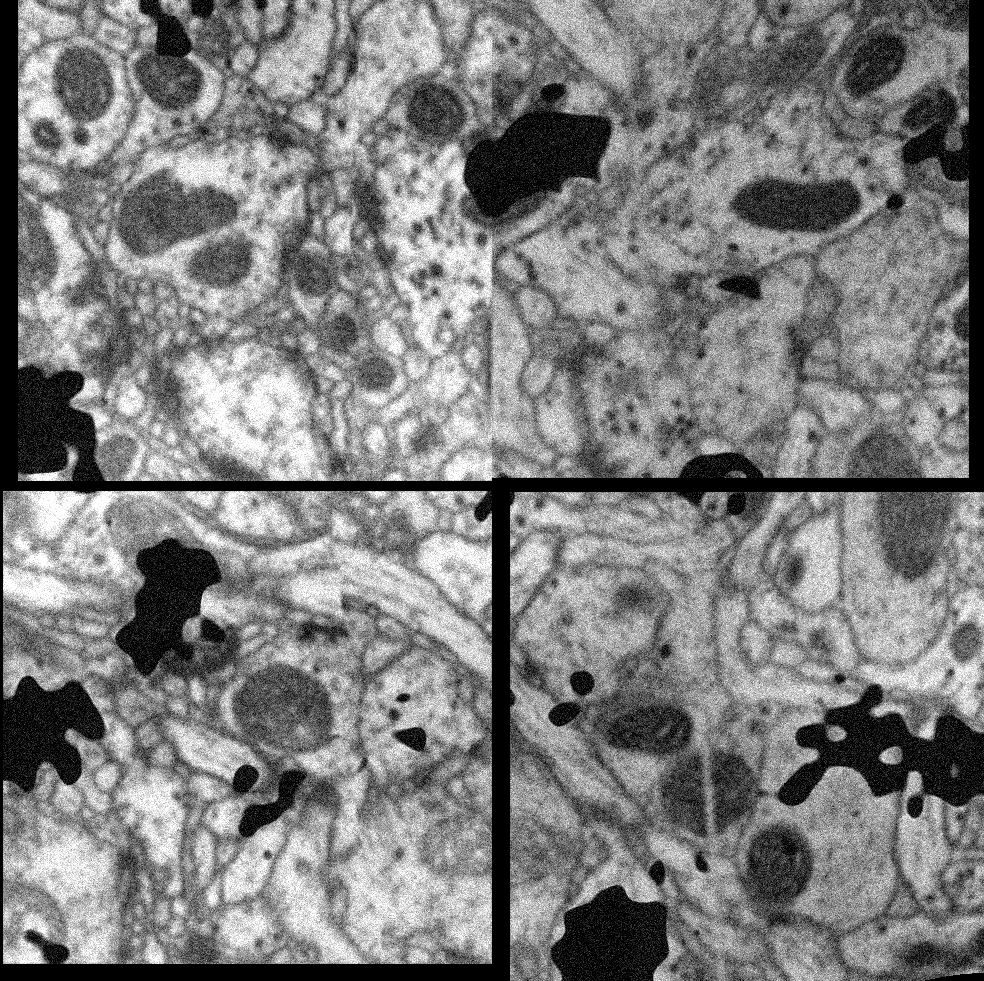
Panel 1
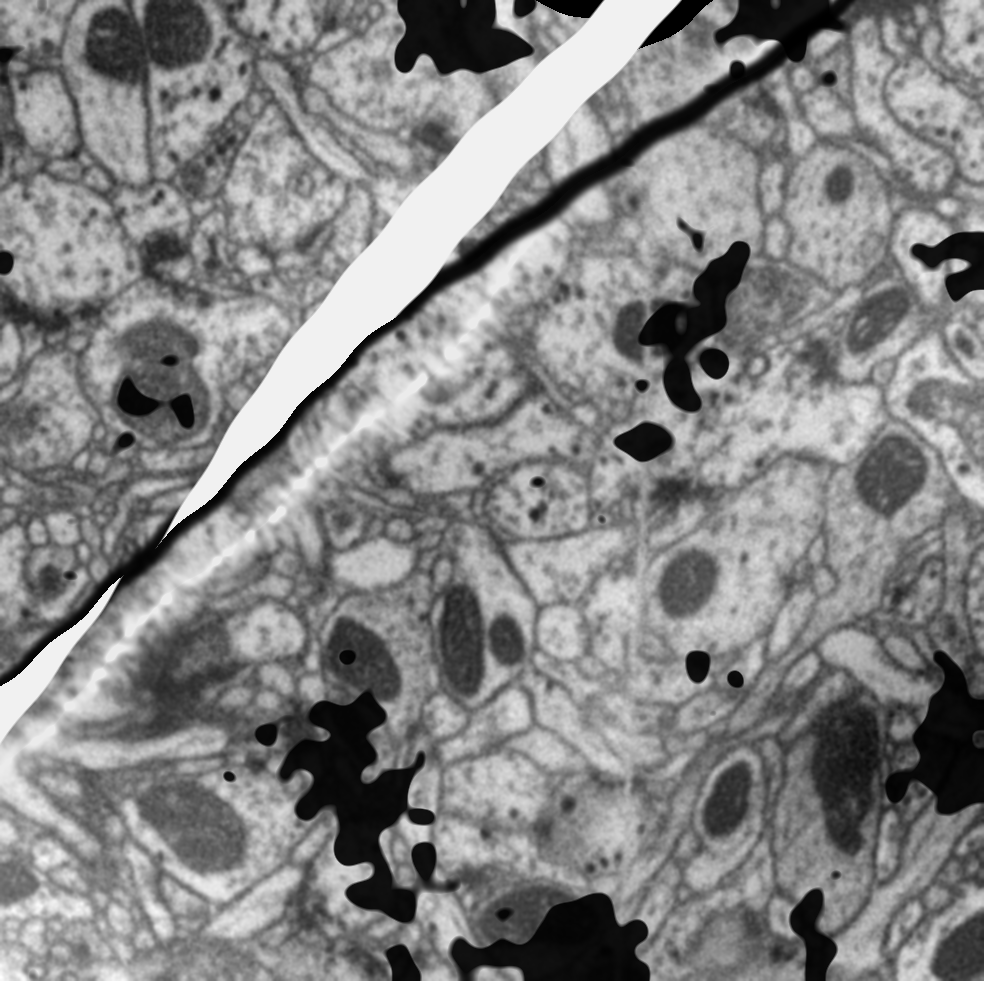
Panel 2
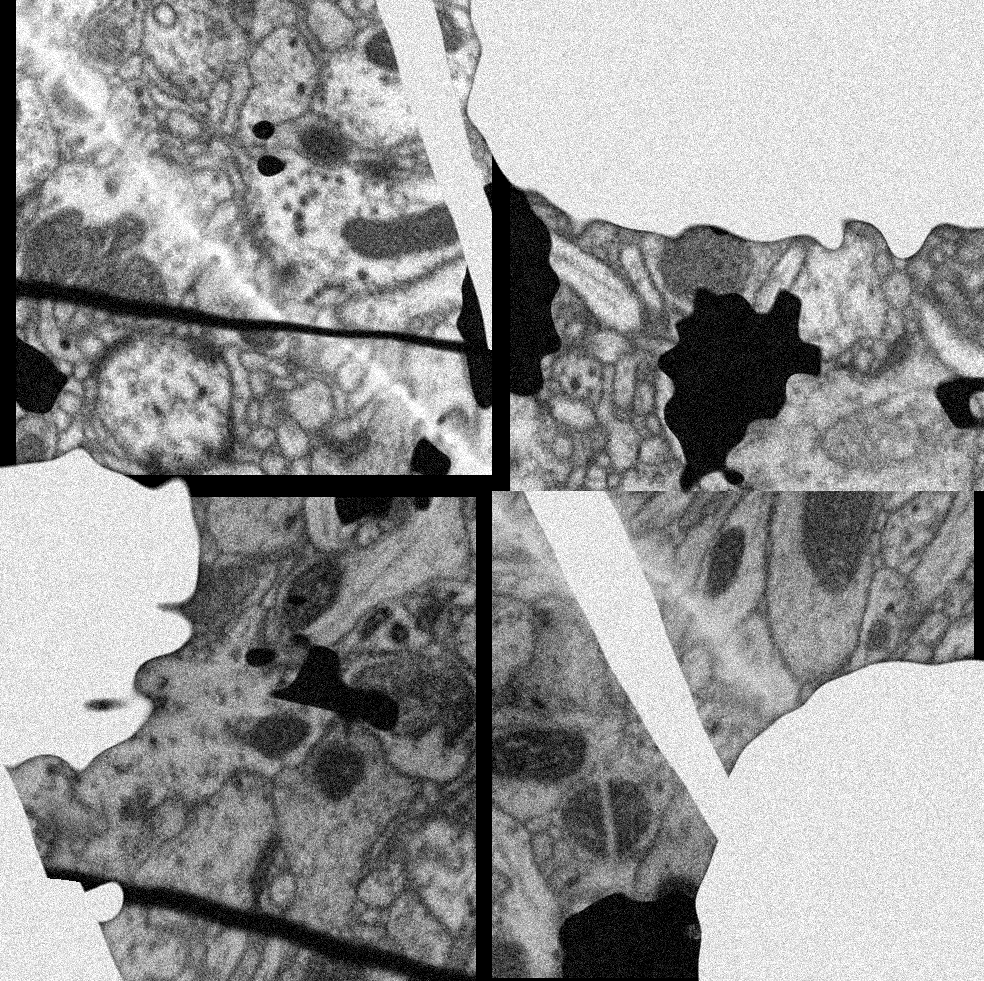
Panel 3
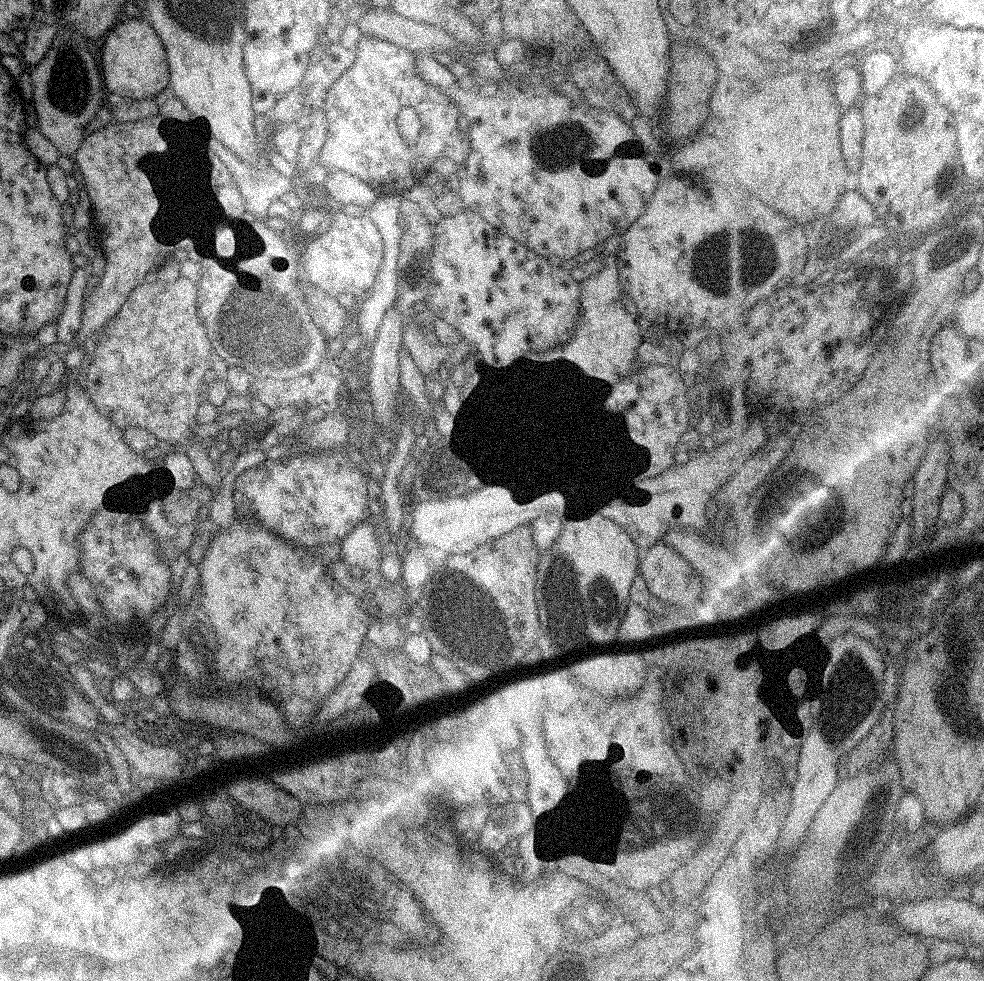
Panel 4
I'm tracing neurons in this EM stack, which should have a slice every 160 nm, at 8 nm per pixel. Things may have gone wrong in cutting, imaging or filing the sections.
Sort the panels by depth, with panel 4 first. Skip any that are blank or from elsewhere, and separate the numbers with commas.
4, 2, 3, 1

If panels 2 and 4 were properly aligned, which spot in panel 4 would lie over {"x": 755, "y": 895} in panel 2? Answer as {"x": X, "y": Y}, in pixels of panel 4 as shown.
{"x": 876, "y": 775}

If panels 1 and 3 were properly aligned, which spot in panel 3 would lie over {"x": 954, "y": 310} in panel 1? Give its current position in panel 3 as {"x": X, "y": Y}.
{"x": 395, "y": 844}

